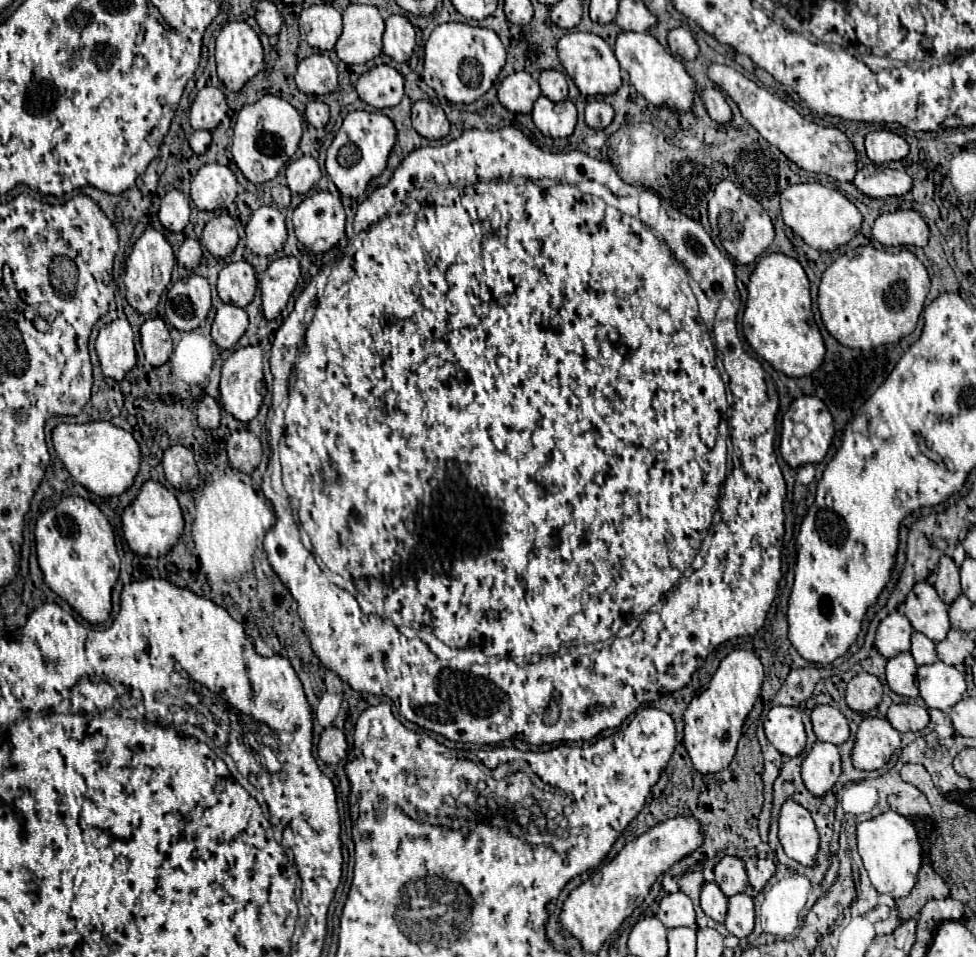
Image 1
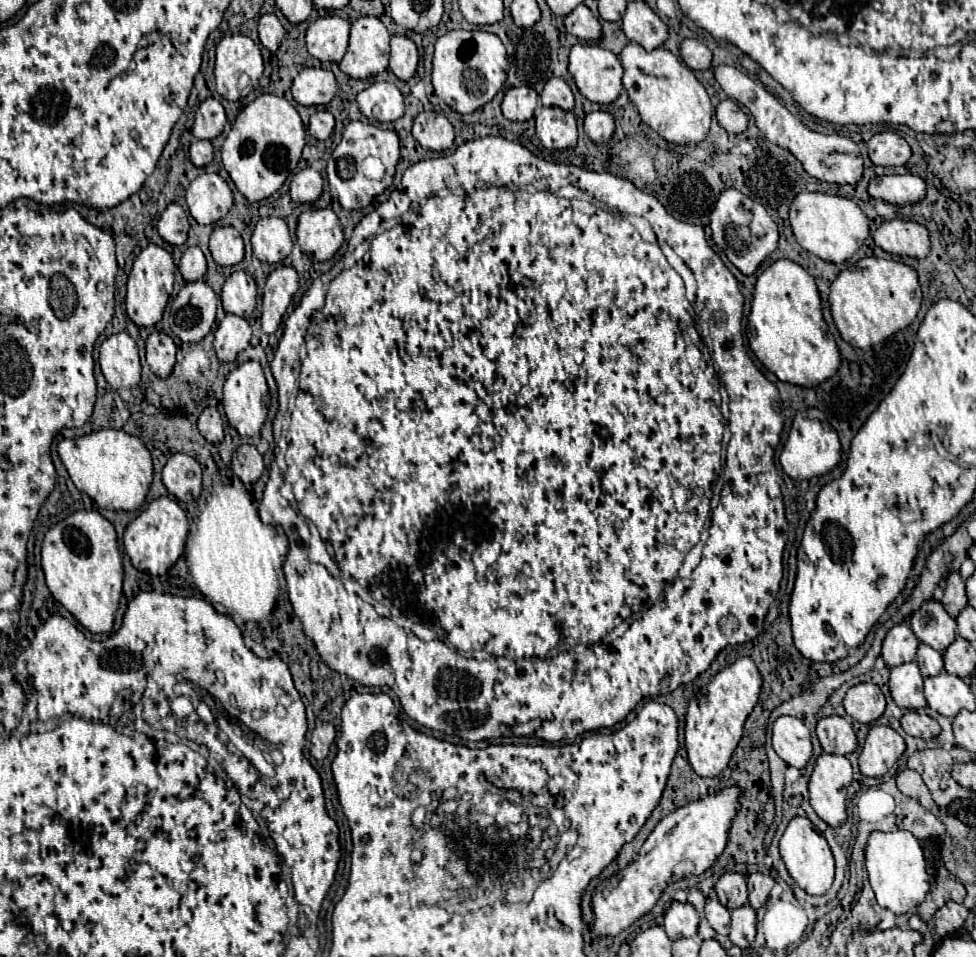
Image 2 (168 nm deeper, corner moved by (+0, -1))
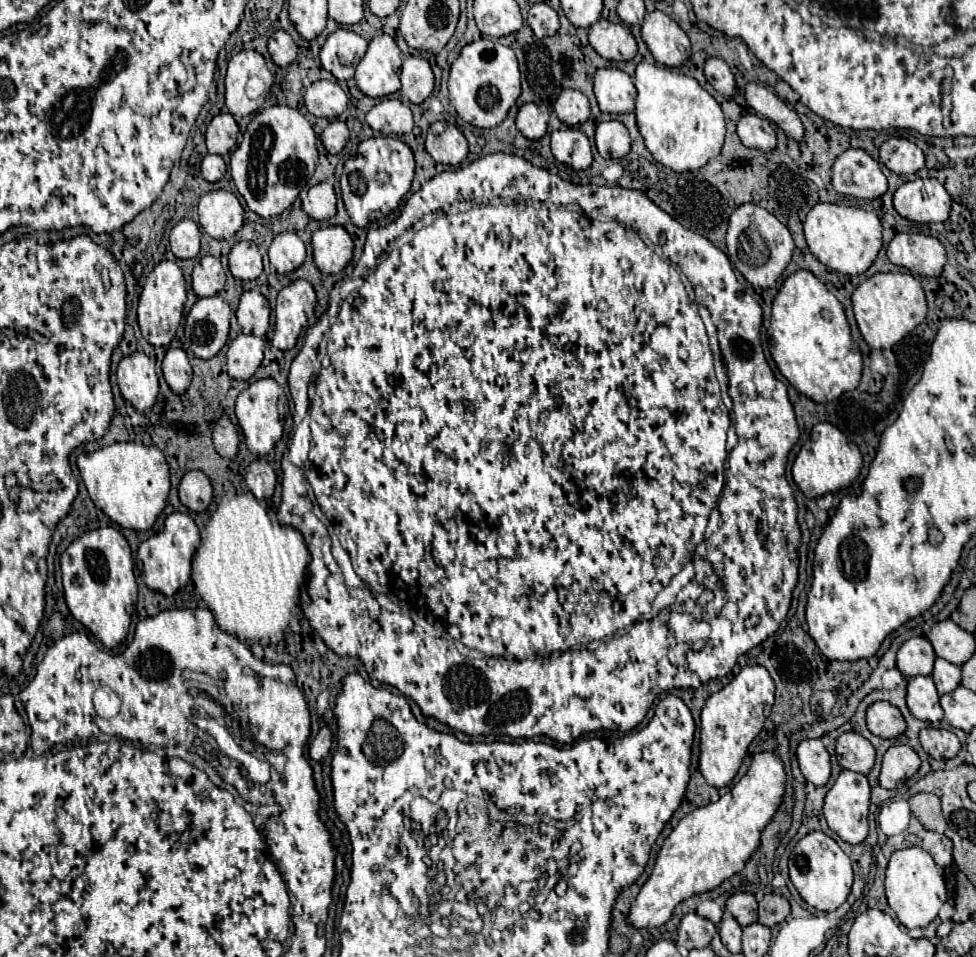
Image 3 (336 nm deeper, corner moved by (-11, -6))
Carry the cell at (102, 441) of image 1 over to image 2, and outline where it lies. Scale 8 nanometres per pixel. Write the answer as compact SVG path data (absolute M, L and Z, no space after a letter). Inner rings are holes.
M107 428L77 440L61 440L57 452L77 490L85 492L99 508L131 512L145 502L153 480L153 462L149 450L139 438L123 430Z

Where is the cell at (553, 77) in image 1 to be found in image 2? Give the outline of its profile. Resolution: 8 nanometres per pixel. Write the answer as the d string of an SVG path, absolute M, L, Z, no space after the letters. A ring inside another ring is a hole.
M551 78L541 92L543 106L559 106L563 110L573 110L573 92L563 78Z

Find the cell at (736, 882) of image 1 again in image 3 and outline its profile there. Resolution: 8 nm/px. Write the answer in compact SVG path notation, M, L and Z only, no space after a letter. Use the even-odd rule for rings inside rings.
M734 893L726 901L726 909L734 915L734 919L744 927L758 921L758 903L752 893Z

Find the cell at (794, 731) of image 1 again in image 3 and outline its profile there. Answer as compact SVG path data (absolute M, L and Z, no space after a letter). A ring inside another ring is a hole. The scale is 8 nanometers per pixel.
M802 739L796 747L802 775L812 785L824 785L830 777L830 755L820 739Z

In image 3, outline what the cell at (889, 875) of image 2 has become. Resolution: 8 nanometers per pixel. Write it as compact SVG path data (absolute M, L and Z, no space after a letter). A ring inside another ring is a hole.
M906 847L892 853L886 867L886 897L898 921L908 929L926 927L946 903L946 883L942 867L938 867L928 851L922 847Z

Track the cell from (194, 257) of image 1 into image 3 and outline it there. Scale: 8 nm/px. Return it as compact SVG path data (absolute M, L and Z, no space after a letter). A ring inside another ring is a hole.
M206 255L196 261L192 271L192 289L198 297L216 295L224 287L224 281L226 281L226 275L222 271L220 259Z

